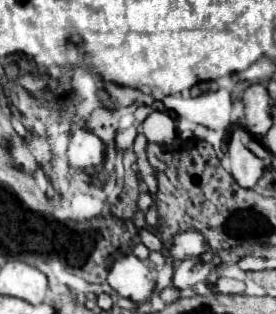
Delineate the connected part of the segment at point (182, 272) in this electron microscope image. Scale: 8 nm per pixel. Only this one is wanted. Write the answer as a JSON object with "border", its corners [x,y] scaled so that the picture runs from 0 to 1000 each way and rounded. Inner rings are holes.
{"border":[[[663,825],[627,869],[627,914],[670,927],[728,895],[750,895],[764,876],[764,844],[707,825]]]}

